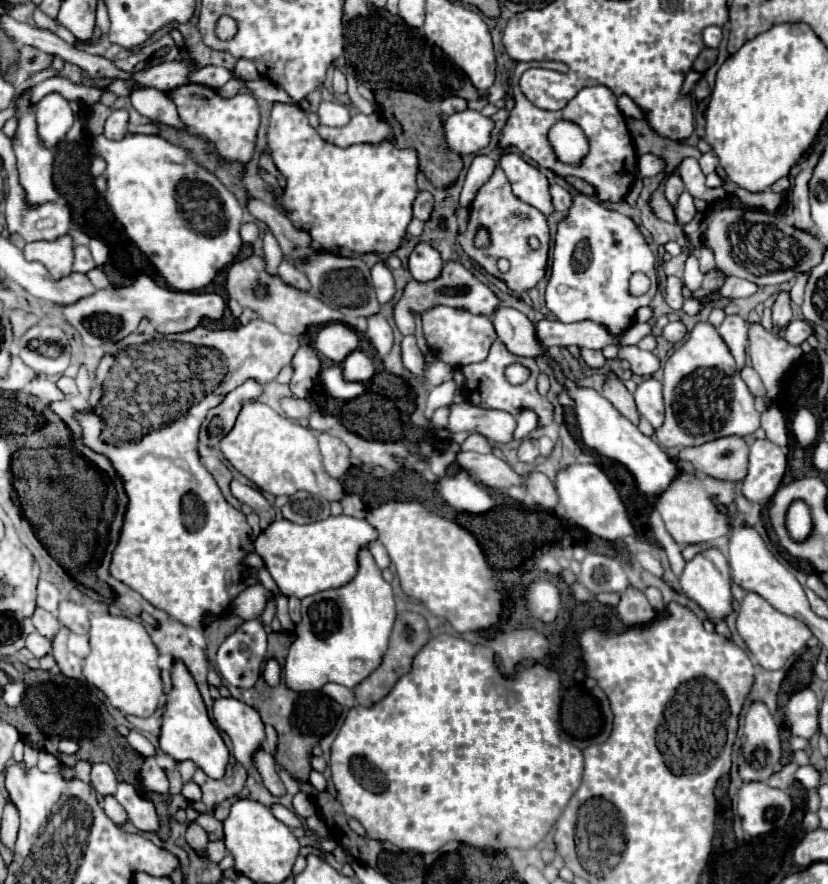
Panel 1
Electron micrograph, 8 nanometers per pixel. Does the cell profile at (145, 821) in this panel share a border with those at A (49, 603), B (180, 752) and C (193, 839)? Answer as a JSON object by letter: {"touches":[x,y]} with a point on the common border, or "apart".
{"A":"apart","B":"apart","C":"apart"}

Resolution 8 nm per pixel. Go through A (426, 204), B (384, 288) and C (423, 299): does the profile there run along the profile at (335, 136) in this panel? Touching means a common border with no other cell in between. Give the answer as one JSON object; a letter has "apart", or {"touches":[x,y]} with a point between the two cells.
{"A":"apart","B":"apart","C":"apart"}

